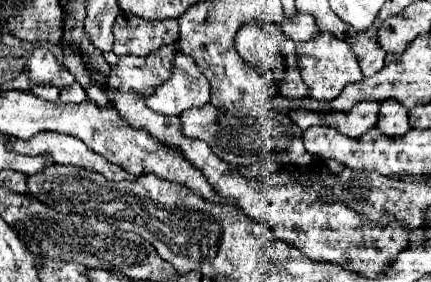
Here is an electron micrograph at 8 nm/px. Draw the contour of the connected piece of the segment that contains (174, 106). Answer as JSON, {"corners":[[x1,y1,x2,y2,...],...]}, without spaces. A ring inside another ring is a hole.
{"corners":[[182,52,174,58,172,76,160,84,150,96,146,96,146,106,158,114,178,116,188,108,204,106,210,102,210,84,192,56]]}

